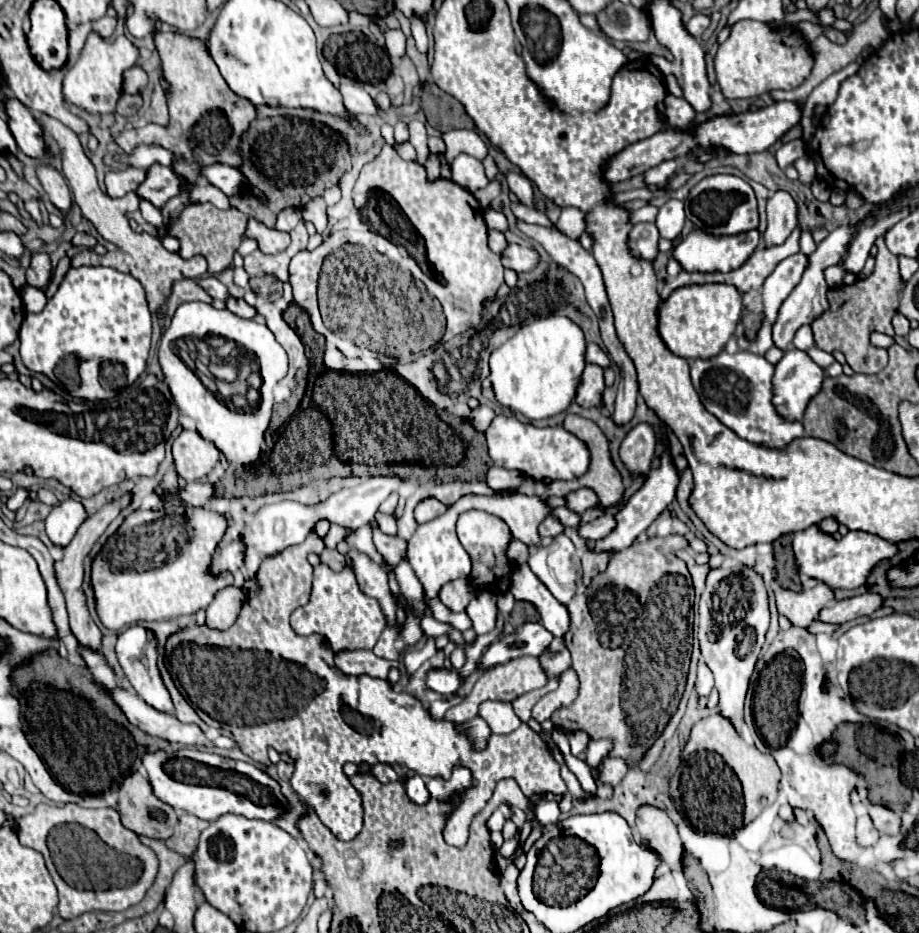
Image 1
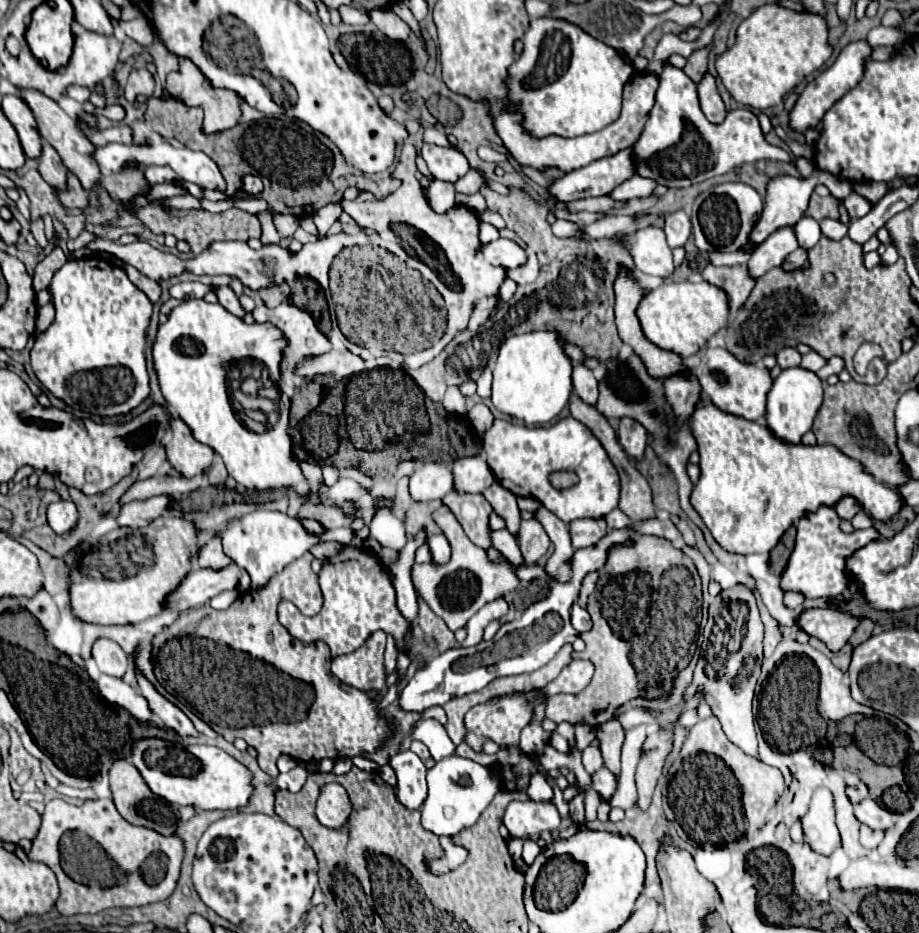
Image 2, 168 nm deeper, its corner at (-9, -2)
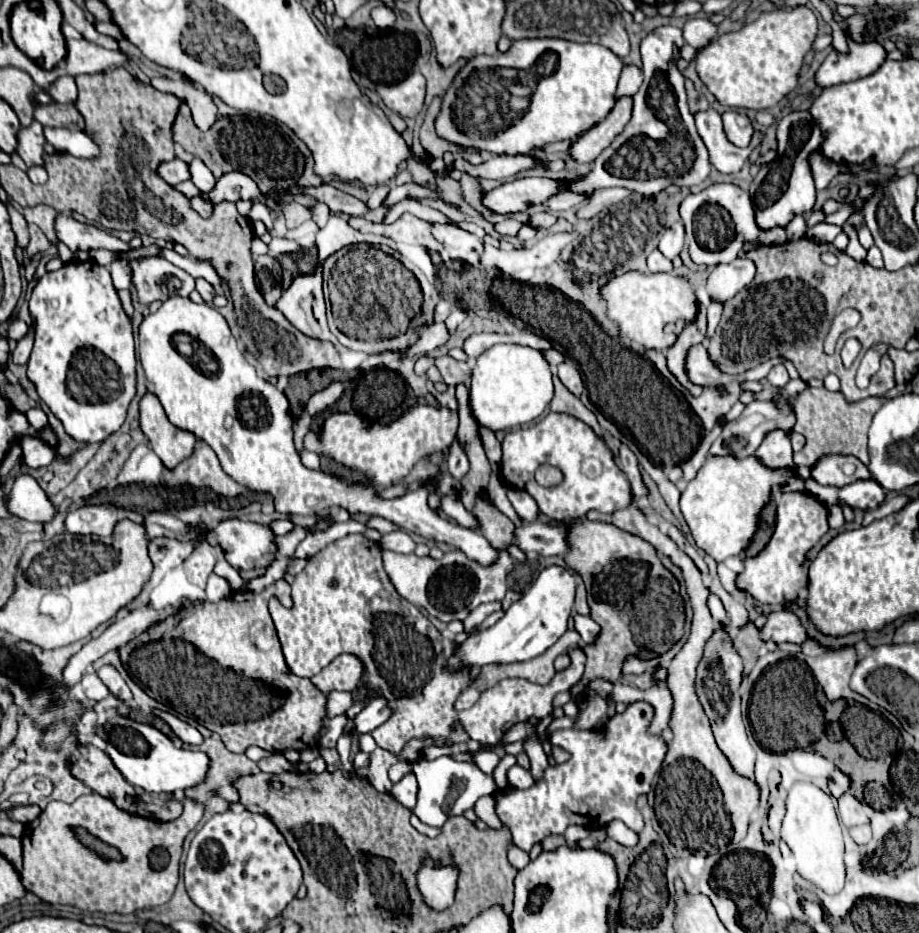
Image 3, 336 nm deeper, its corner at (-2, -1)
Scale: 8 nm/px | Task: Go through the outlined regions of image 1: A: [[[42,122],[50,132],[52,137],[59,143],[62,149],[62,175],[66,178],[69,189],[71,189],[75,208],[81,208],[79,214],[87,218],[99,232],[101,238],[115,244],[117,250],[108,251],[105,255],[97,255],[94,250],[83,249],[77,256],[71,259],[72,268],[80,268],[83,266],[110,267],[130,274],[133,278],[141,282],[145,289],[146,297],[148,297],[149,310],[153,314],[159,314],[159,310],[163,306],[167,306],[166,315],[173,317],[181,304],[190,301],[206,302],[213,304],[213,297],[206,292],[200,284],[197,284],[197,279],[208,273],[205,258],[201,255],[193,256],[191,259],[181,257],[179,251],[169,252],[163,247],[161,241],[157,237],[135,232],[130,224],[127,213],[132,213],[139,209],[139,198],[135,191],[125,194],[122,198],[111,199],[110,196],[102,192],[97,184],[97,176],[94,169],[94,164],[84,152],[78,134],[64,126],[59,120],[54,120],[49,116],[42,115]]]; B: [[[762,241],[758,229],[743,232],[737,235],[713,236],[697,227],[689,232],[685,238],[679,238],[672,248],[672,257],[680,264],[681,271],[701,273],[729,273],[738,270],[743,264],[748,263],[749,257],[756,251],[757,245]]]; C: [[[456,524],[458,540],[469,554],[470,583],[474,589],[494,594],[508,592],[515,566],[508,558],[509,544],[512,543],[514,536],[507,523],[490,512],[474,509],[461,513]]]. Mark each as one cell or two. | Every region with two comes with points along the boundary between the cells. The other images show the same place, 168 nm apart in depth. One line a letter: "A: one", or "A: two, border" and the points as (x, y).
A: one
B: one
C: one

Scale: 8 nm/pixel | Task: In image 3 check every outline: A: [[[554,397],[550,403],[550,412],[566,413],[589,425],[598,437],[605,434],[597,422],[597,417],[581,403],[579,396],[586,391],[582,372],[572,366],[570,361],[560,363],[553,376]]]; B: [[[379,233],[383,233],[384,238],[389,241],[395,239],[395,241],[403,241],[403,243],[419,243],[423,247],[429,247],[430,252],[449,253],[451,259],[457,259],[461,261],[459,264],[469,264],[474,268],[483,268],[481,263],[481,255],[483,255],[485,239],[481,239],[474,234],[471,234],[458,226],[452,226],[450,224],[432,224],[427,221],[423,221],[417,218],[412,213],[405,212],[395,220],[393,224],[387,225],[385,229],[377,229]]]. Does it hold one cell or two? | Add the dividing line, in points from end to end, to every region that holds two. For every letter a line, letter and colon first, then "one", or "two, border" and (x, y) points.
A: two, border (556, 372), (562, 384), (578, 398)
B: two, border (434, 224), (433, 235), (441, 243), (444, 250)

